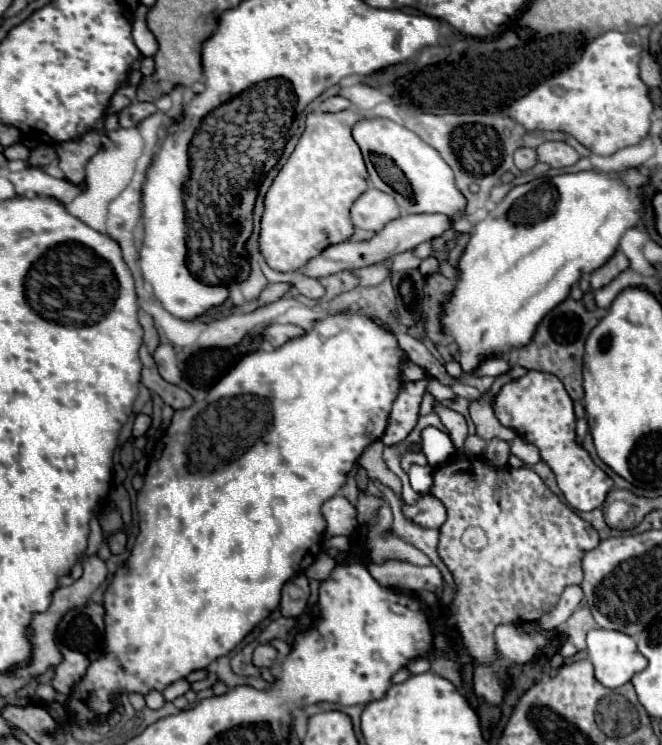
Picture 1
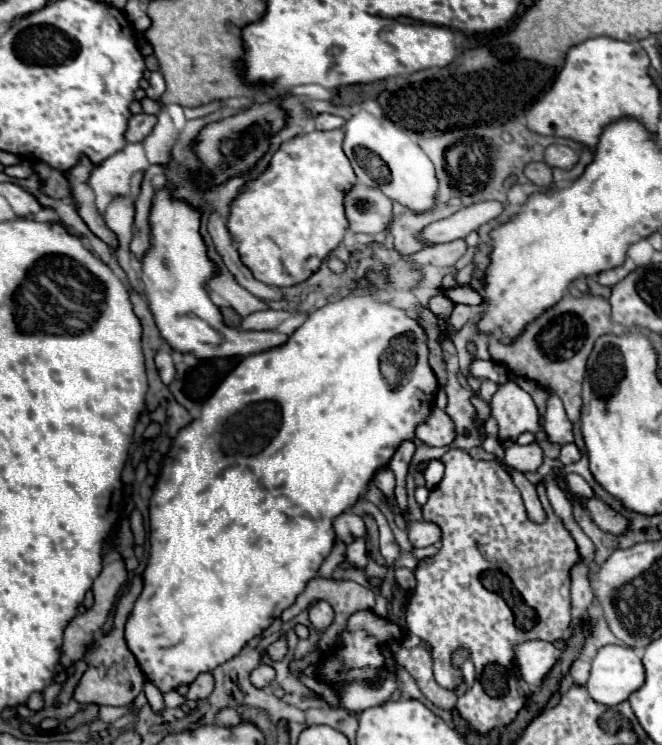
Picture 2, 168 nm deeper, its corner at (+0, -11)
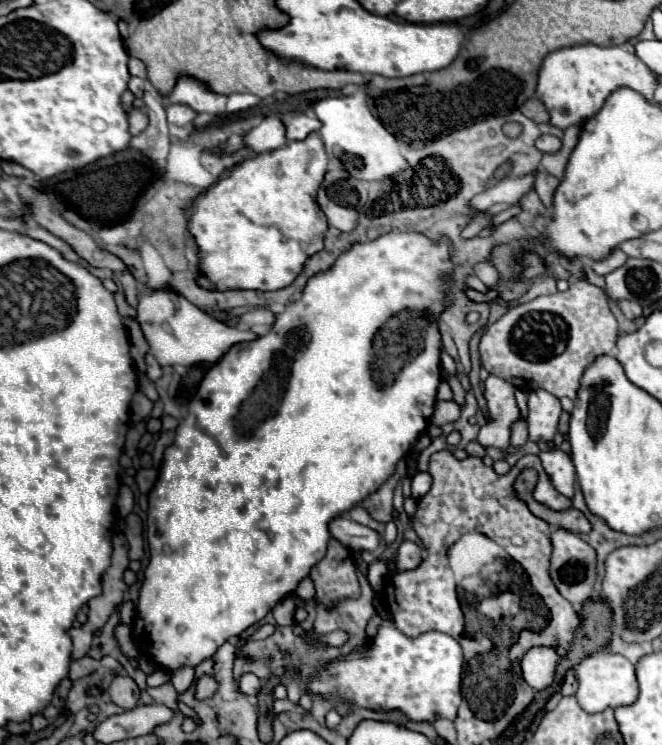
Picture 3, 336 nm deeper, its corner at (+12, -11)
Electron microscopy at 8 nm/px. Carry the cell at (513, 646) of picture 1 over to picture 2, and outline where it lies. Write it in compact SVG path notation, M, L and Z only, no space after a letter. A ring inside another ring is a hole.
M530 640L516 646L516 662L520 674L532 688L538 688L542 684L544 676L556 664L558 656L560 650L554 644L542 640Z

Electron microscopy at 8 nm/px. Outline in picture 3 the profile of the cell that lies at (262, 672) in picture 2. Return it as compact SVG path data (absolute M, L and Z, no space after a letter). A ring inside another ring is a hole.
M242 674L240 678L240 690L248 696L256 696L260 690L260 680L256 674Z

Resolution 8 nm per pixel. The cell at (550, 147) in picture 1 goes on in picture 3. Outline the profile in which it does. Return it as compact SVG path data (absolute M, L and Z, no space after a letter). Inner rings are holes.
M540 136L536 140L536 148L544 154L554 154L560 150L560 146L562 146L562 142L556 136Z

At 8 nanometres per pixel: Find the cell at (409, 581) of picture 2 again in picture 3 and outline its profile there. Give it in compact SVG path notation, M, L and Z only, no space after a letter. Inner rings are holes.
M404 540L398 548L398 556L396 556L396 568L398 570L412 570L420 564L420 548L410 542L410 540Z

